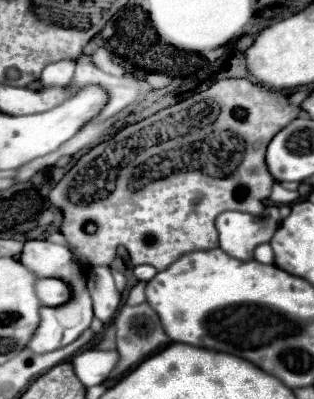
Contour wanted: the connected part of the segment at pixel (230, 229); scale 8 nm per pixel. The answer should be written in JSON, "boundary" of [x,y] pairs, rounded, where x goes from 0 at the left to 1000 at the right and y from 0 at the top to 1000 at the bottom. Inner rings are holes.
{"boundary":[[[854,516],[831,541],[713,529],[688,544],[701,619],[752,649],[803,649],[809,619],[860,607],[898,546],[882,516]]]}

